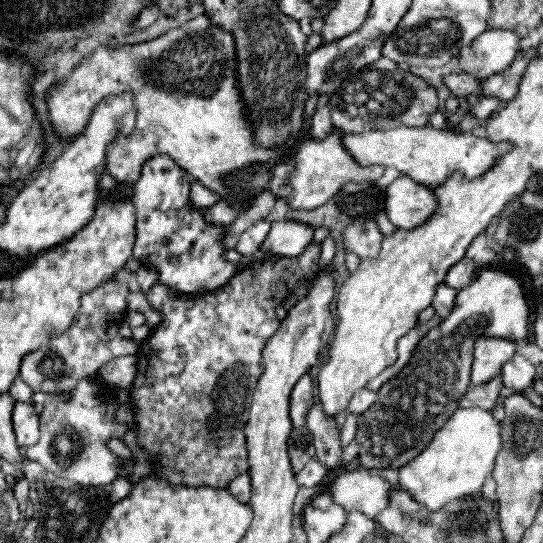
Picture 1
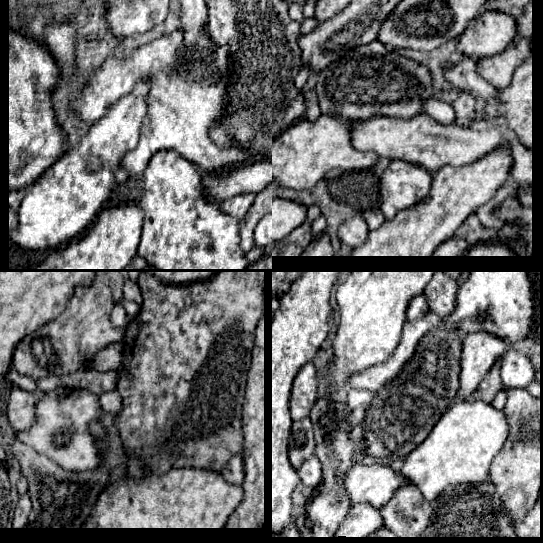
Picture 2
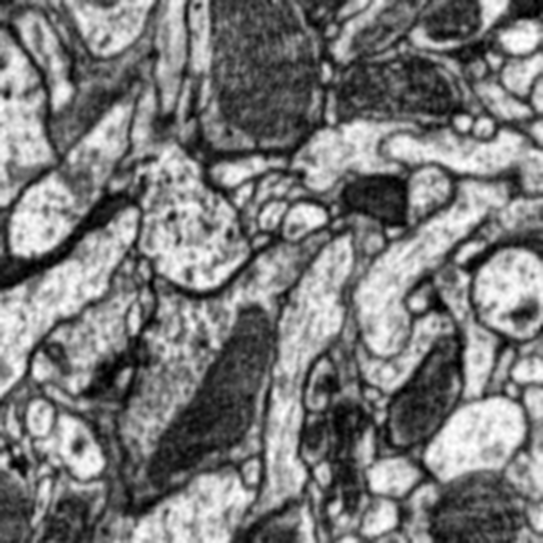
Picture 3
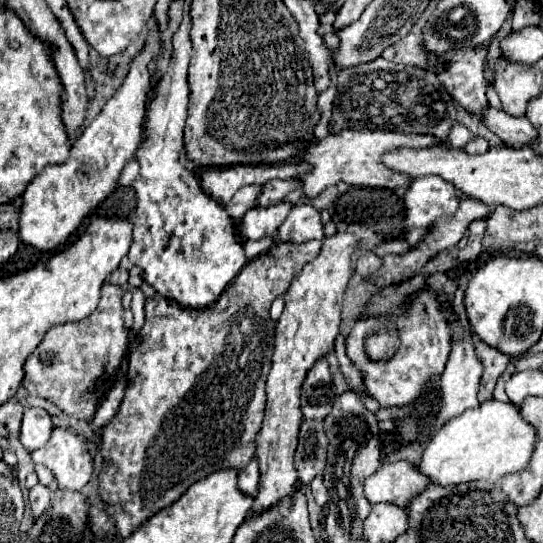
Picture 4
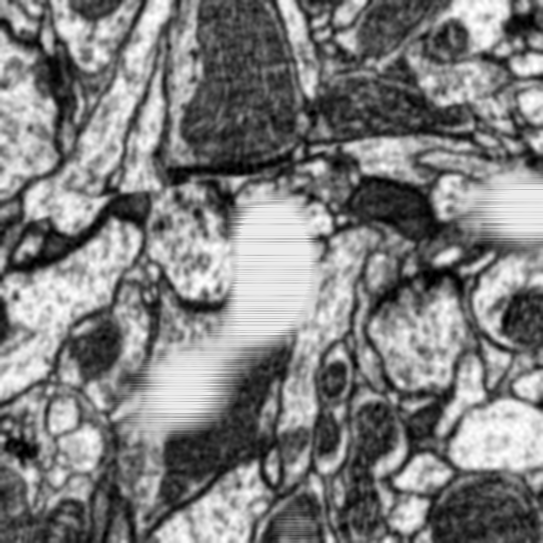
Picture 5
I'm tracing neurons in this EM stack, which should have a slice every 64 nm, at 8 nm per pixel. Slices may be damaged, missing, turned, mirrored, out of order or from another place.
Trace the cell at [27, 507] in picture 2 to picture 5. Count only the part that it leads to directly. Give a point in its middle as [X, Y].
[57, 476]

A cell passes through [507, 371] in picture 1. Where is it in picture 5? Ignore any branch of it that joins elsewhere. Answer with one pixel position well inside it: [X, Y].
[530, 387]

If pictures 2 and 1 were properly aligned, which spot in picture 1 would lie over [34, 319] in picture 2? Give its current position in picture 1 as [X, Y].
[42, 335]

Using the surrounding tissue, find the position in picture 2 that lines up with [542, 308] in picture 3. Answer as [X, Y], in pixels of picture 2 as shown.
[531, 312]

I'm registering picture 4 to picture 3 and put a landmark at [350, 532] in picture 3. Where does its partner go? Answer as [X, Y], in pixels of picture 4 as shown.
[342, 542]

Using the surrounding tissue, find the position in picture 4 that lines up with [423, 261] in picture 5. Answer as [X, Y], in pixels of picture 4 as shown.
[411, 269]

